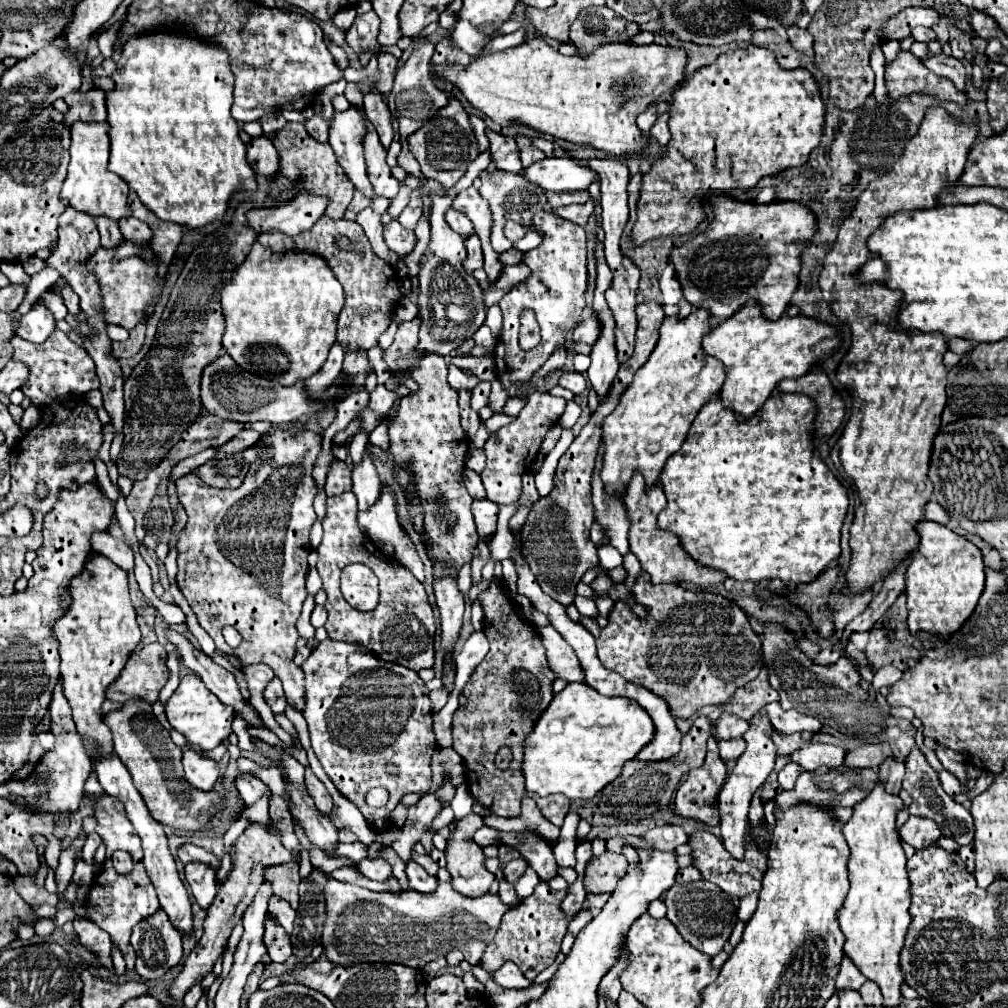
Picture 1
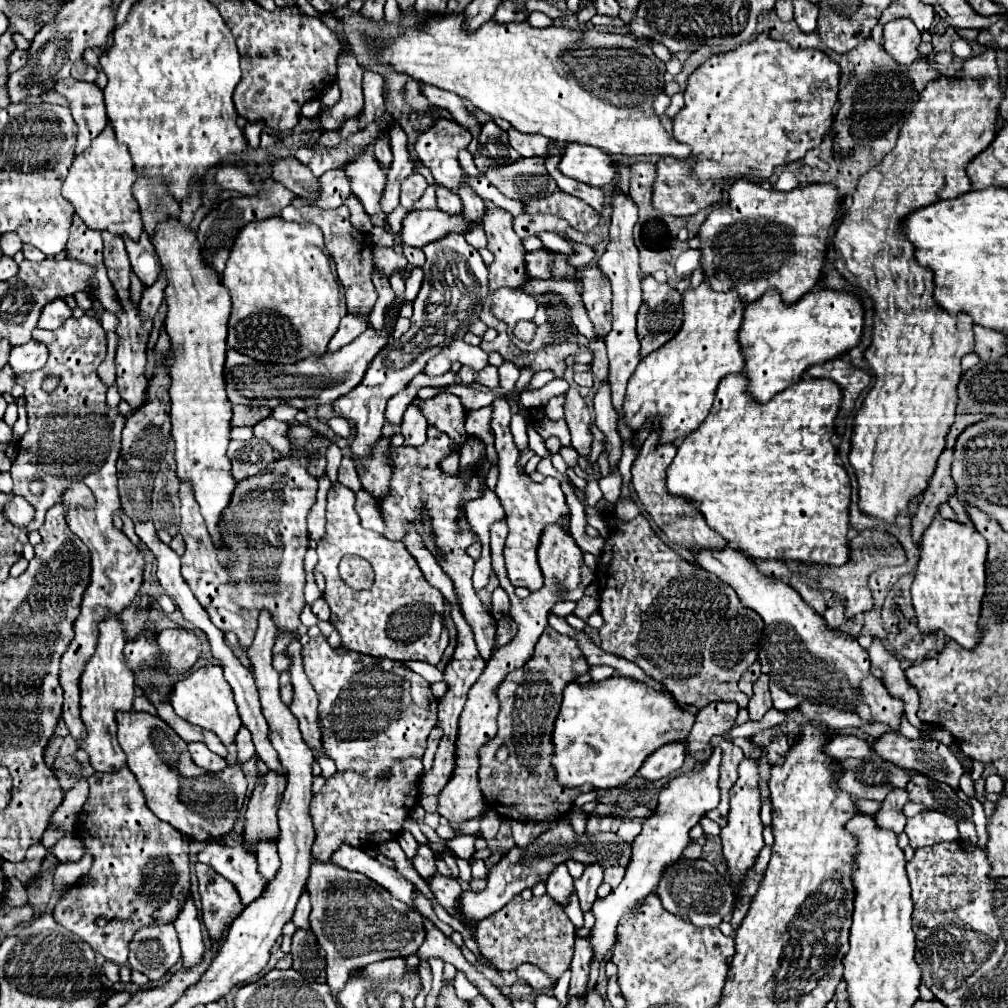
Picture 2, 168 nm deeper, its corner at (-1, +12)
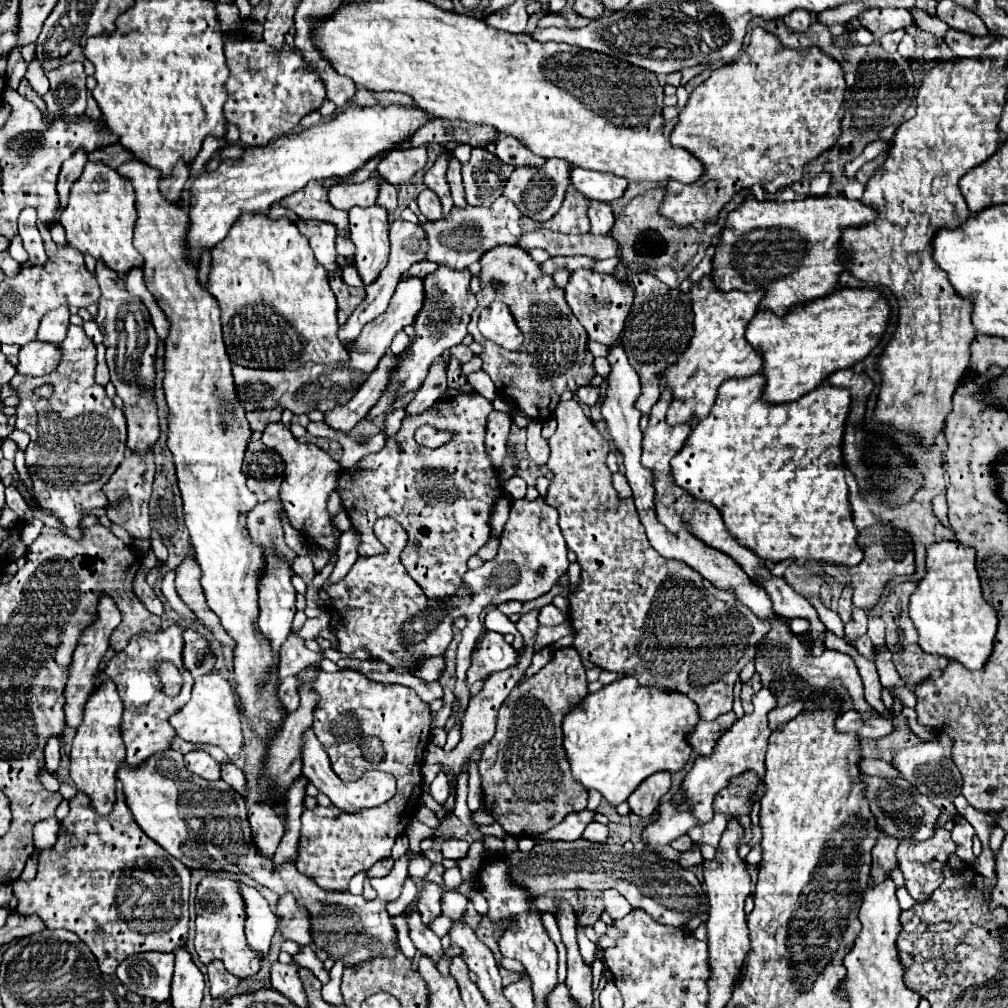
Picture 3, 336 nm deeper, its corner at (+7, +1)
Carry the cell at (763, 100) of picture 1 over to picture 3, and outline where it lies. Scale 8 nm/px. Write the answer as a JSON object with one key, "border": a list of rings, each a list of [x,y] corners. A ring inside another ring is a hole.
{"border":[[[755,28],[746,51],[732,63],[712,71],[710,79],[692,91],[688,105],[682,109],[670,141],[696,153],[696,157],[704,163],[706,173],[694,185],[684,185],[678,181],[666,183],[666,199],[662,201],[660,211],[678,227],[716,223],[722,207],[742,189],[758,183],[766,191],[776,193],[778,189],[800,181],[804,167],[820,153],[832,149],[842,133],[838,111],[844,103],[844,91],[844,71],[834,57],[826,55],[818,47],[802,51],[788,49],[776,36],[763,28]]]}

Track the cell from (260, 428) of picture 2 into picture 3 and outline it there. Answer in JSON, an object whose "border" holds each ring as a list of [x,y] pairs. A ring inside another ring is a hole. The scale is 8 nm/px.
{"border":[[[270,423],[262,433],[262,443],[266,447],[272,447],[286,463],[286,475],[282,481],[280,497],[288,513],[290,525],[296,531],[300,531],[310,545],[318,545],[326,551],[336,551],[340,533],[334,531],[332,527],[332,519],[326,509],[326,501],[330,493],[334,491],[334,483],[338,483],[340,465],[330,457],[330,453],[322,451],[320,447],[312,443],[300,443],[284,423]]]}

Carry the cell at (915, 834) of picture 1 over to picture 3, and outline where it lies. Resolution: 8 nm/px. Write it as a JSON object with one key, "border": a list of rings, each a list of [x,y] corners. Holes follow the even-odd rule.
{"border":[[[938,829],[934,839],[926,843],[900,843],[896,857],[900,871],[906,879],[906,889],[916,901],[928,901],[932,891],[942,885],[942,867],[948,865],[950,855],[956,851],[954,841],[946,829]]]}

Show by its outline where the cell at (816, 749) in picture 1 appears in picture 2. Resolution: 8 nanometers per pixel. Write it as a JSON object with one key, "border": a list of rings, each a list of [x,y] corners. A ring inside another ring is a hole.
{"border":[[[834,736],[824,744],[824,754],[828,754],[830,758],[836,760],[844,760],[844,758],[866,758],[872,754],[872,748],[866,740],[858,738],[858,736]]]}

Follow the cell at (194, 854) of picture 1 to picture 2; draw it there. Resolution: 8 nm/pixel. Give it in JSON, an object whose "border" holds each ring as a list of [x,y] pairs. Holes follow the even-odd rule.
{"border":[[[212,840],[196,854],[196,858],[198,862],[208,864],[218,874],[234,882],[244,906],[256,900],[266,886],[266,882],[258,876],[256,856],[250,856],[250,852],[246,852],[240,844],[226,846]]]}

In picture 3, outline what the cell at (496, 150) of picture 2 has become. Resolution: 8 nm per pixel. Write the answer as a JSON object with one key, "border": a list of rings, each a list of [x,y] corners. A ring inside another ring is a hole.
{"border":[[[472,149],[472,157],[462,165],[464,197],[468,205],[490,207],[504,193],[506,181],[514,167],[502,163],[486,149]]]}

